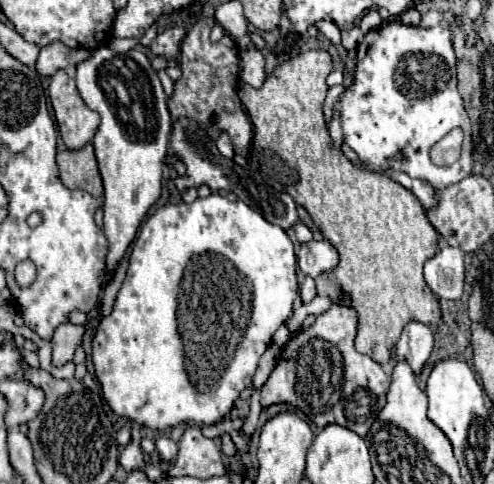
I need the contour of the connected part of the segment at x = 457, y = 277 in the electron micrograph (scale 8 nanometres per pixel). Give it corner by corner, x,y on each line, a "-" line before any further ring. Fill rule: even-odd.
443,245
425,263
425,281
441,299
459,299
465,285
465,253
457,247

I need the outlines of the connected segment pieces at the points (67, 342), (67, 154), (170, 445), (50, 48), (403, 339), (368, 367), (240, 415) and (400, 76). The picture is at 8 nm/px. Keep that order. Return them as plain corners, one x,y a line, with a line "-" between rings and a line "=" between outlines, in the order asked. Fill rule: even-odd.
65,323
59,325
51,337
51,349
53,349
53,365
63,367
67,361
73,361
73,351
81,343
81,337
85,333
85,325
73,325
=
91,143
79,151
67,149
57,153
57,167
59,177
67,189
83,189
95,197
103,195
103,183
=
159,437
157,439
157,451
163,461
173,461
177,455
177,443
169,437
=
53,41
45,47
41,47
39,59
37,59
37,71
41,75
51,77
57,69
73,67
87,57
89,57
89,51
85,51
85,49
69,49
67,45
61,45
59,41
=
409,321
395,345
397,357
407,361
413,373
419,373
433,351
433,329
419,321
=
333,305
317,321
295,335
281,353
261,391
261,405
291,403
319,427
339,423
365,437
385,405
389,375
383,365
369,355
357,353
353,339
357,333
357,313
345,305
=
247,387
239,397
237,397
237,401
235,401
235,407
231,409
231,413
229,413
229,417
231,419
247,419
247,415
249,415
249,399
251,399
251,393
253,393
253,387
=
391,21
381,25
379,29
371,29
359,43
353,83
339,95
333,111
339,115
345,143
359,155
365,169
379,173
385,173
385,169
389,167
401,169
411,177
429,181
437,189
443,189
445,185
453,185
461,181
461,177
467,177
471,173
473,169
471,123
463,109
463,99
457,91
455,51
453,51
449,27
451,25
447,21
431,29
-
455,127
459,127
465,135
461,157
453,165
437,167
435,163
431,163
429,151
437,141
443,139
443,135
447,135

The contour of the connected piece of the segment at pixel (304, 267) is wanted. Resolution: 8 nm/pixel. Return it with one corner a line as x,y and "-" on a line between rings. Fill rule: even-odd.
325,239
309,241
309,243
301,243
297,251
297,263
305,275
317,277
323,271
335,269
335,265
339,263
339,255
335,247

